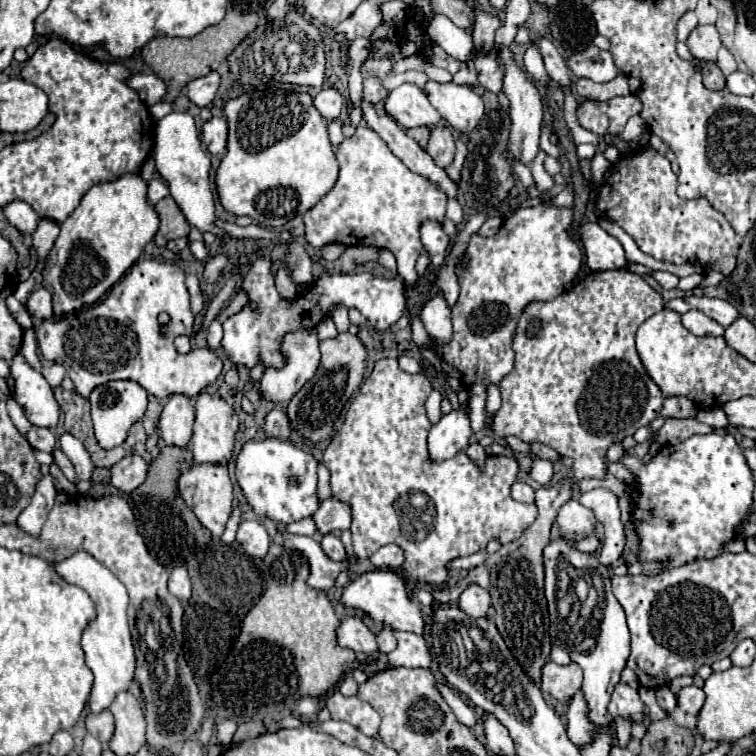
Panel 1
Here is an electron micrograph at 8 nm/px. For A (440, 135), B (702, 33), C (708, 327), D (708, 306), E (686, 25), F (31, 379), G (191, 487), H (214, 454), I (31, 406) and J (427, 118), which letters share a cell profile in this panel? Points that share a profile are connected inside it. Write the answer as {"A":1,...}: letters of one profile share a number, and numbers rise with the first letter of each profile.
{"A":1,"B":2,"C":3,"D":4,"E":5,"F":6,"G":7,"H":8,"I":6,"J":9}

